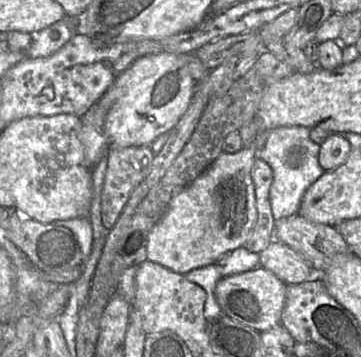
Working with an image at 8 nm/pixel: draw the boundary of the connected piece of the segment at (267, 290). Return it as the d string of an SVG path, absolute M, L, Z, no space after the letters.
M258 266L252 270L220 279L215 288L215 297L223 314L231 319L264 332L281 325L287 284L272 272Z

